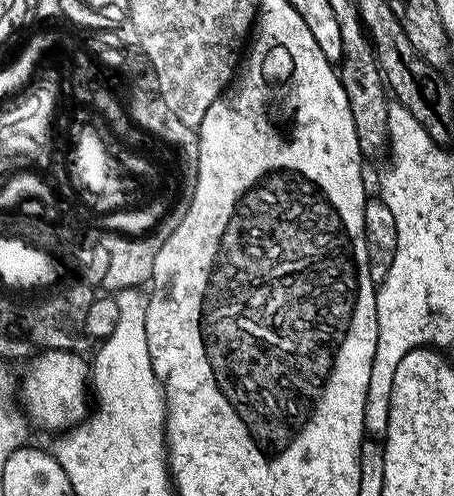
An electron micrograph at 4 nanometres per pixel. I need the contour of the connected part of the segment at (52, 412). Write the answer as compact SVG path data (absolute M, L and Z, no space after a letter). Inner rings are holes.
M44 349L26 362L27 370L17 385L21 408L32 422L54 431L66 431L88 416L89 361L70 349Z

